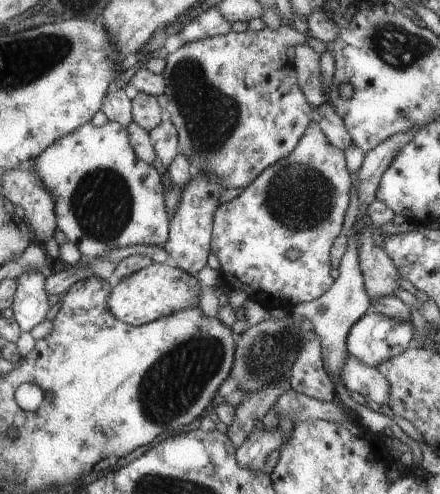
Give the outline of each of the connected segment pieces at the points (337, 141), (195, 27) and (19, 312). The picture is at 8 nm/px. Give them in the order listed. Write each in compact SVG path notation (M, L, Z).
M327 102L314 111L312 122L322 129L324 136L336 148L344 151L350 146L352 138L342 117L334 112Z
M213 7L191 20L182 30L180 38L185 43L216 35L225 35L231 30L232 23L224 18L219 7Z
M29 271L15 278L17 289L11 308L21 332L32 331L46 320L49 292L45 287L46 273Z

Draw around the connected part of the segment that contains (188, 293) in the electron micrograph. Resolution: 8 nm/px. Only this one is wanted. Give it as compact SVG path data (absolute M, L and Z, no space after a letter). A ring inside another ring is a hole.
M153 262L150 266L119 280L106 295L106 306L122 322L129 325L145 325L172 313L198 307L202 290L197 278L173 263Z

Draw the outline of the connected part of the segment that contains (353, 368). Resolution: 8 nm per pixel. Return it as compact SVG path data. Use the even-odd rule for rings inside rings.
M348 355L343 369L339 372L341 382L348 392L358 392L380 406L389 399L389 382L381 376L376 367L360 362L355 356Z

